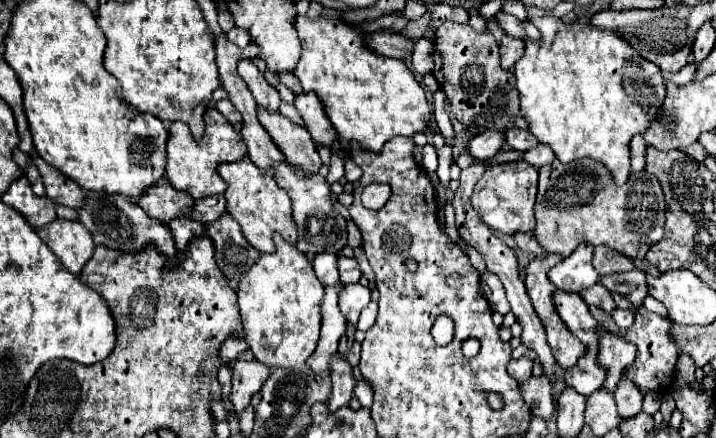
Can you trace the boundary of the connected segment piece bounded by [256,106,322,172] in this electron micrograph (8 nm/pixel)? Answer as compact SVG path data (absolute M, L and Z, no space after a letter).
M258 106L256 112L258 112L260 124L268 130L268 134L272 136L276 146L286 154L286 158L292 164L296 164L308 172L320 170L322 160L316 152L316 144L314 144L310 132L304 126L294 124L280 110L270 112L270 110Z

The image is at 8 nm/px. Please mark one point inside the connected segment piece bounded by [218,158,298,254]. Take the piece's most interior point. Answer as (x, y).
(255, 201)

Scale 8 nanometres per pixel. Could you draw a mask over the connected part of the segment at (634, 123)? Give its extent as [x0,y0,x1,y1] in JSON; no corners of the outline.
[514,14,666,186]

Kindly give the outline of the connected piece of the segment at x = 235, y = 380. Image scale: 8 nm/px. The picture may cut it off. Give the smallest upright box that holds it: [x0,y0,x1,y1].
[230,360,272,412]

